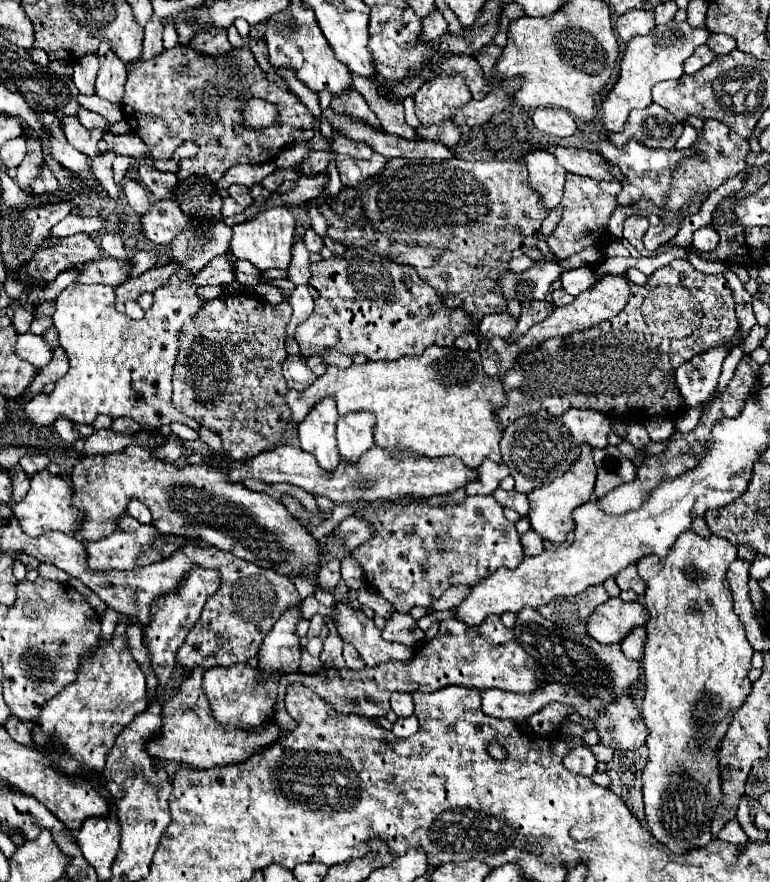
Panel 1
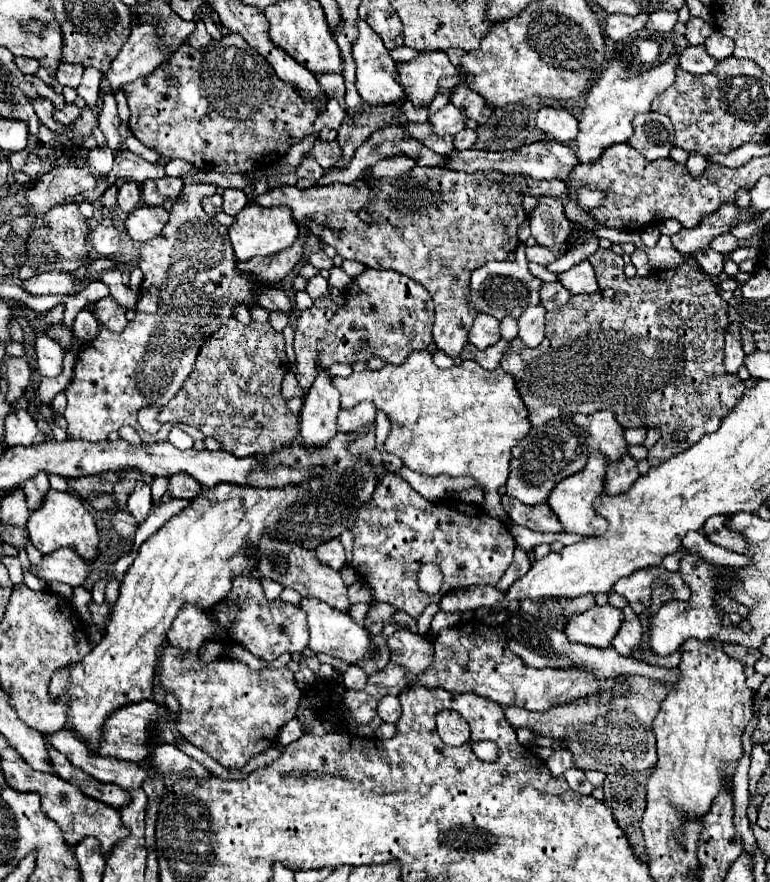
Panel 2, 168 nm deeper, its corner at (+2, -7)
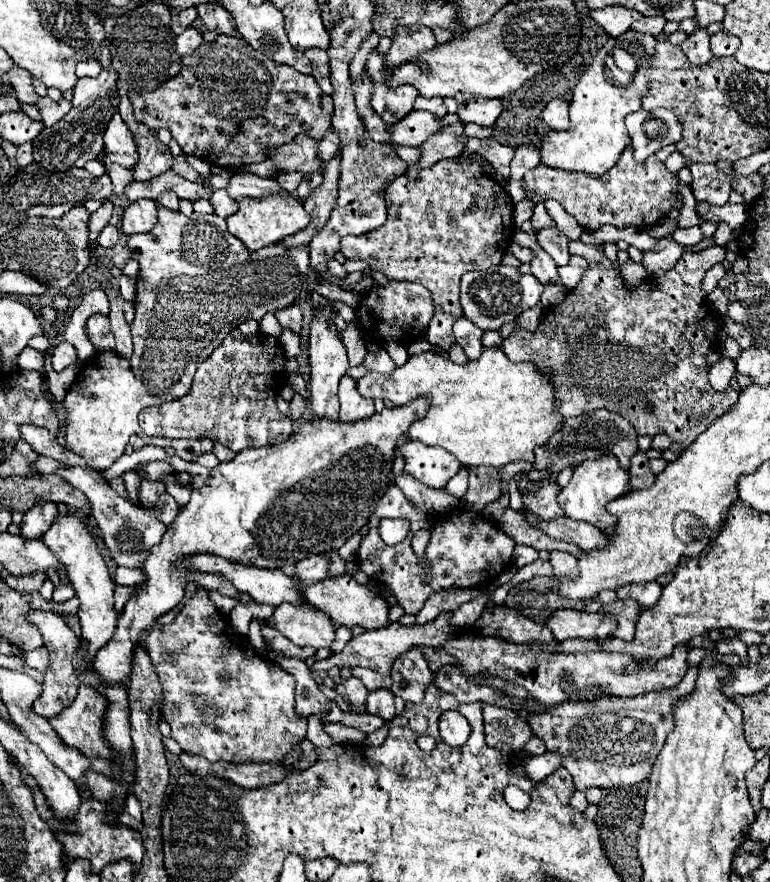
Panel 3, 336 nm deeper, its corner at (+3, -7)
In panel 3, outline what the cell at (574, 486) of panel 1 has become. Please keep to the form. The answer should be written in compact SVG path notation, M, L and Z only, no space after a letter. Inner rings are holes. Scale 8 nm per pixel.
M600 456L594 462L582 462L574 468L572 480L566 488L560 490L558 494L558 504L562 506L562 510L566 512L568 518L574 520L582 520L588 524L594 524L600 530L612 528L616 526L616 518L606 510L606 504L616 500L618 496L630 492L630 474L626 470L620 468L618 460L614 456Z

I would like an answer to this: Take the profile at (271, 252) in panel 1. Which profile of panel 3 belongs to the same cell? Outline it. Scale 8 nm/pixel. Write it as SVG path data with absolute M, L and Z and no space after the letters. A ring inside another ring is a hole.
M272 194L270 198L240 198L238 200L240 210L232 216L226 218L228 222L228 230L250 250L256 252L264 246L276 244L286 240L288 236L300 232L302 228L308 226L310 216L306 214L302 200L298 196L278 196Z

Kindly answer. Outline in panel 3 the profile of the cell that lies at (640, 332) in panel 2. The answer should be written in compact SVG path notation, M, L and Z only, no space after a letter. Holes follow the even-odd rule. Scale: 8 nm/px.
M574 240L570 242L570 254L578 254L582 258L588 260L588 270L584 272L582 280L578 282L578 286L574 290L570 290L566 294L566 300L558 306L552 306L548 310L548 314L544 316L540 328L536 330L536 334L528 336L526 332L516 332L508 338L504 338L502 342L502 352L512 360L512 362L532 362L534 366L538 366L538 372L544 372L544 376L548 380L552 380L552 386L554 386L554 392L556 392L556 400L554 400L554 412L560 414L562 418L572 418L572 416L580 416L584 412L592 412L596 408L606 408L606 410L612 410L616 414L620 414L622 418L626 418L638 434L648 434L648 436L656 436L656 434L668 434L672 438L672 446L670 450L678 456L682 454L684 450L690 447L690 444L698 438L700 432L704 432L712 420L720 418L736 400L738 400L738 392L734 390L726 390L726 392L716 392L710 388L710 382L708 382L708 354L714 350L716 346L716 340L718 340L718 322L720 322L720 314L708 304L706 300L706 294L702 292L702 276L706 274L708 268L712 268L716 262L722 262L724 256L726 256L726 250L722 246L710 246L702 252L684 252L682 254L682 260L678 260L678 264L670 270L670 272L664 272L662 276L648 276L640 286L630 286L626 282L620 280L618 270L606 270L606 254L602 250L602 246L588 246L588 244L582 244L580 240Z

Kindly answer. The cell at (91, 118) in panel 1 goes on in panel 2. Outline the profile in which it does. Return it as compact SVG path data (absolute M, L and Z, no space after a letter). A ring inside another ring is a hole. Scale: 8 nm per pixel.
M65 104L61 110L55 110L55 120L61 124L73 124L81 114L81 108L75 104Z

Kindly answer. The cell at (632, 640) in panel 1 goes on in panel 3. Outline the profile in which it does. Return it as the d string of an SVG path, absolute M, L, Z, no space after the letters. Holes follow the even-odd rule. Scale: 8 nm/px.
M616 600L612 604L604 604L602 612L610 612L618 620L614 638L620 638L624 642L634 640L634 622L640 616L640 608L638 608L636 600Z

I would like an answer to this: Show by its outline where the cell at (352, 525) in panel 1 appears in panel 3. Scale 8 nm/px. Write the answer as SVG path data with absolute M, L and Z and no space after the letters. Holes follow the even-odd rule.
M314 554L296 564L296 576L304 580L306 584L324 580L330 572L330 556L326 554Z

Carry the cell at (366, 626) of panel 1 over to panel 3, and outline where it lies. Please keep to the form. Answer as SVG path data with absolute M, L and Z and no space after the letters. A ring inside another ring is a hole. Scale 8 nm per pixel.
M308 602L280 604L266 622L298 646L312 646L318 650L330 648L336 640L338 626L326 616L326 612Z

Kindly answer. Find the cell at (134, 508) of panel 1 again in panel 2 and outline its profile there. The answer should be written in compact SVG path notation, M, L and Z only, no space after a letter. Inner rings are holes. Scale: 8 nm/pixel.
M139 478L139 480L135 482L133 492L131 492L129 498L127 498L127 510L129 510L139 522L143 522L143 520L147 518L151 506L153 506L151 486Z

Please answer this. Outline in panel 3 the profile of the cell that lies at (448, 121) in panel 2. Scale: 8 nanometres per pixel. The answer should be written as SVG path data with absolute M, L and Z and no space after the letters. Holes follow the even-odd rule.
M414 110L398 124L390 126L392 142L404 146L420 146L428 136L442 130L442 118L426 110Z

